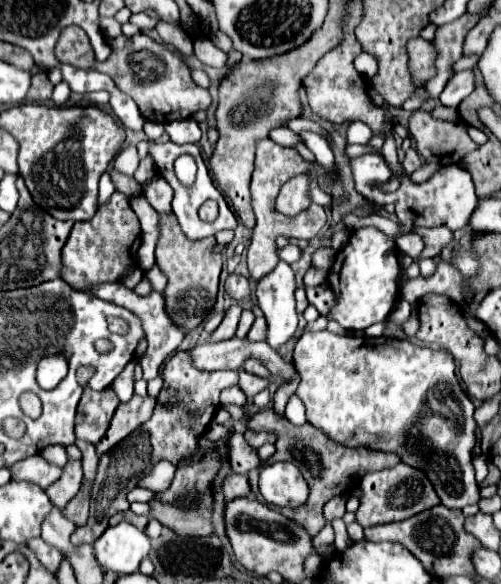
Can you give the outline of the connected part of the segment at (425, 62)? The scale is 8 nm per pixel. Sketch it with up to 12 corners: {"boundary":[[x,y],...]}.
{"boundary":[[411,38],[407,50],[411,82],[425,86],[437,74],[433,44]]}

